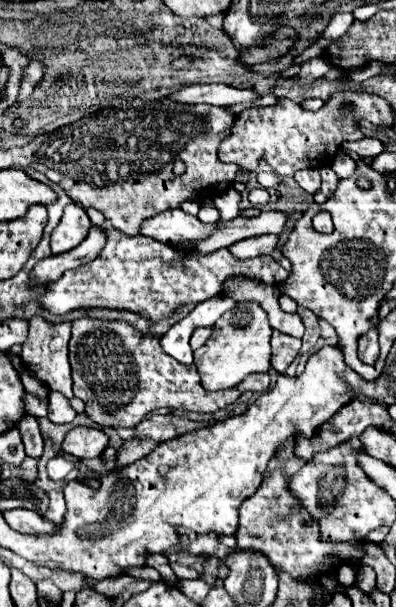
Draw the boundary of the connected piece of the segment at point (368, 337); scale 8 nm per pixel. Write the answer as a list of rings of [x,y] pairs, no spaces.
[[[371,329],[359,339],[358,355],[363,362],[372,365],[377,360],[379,353],[378,332],[376,329]]]

